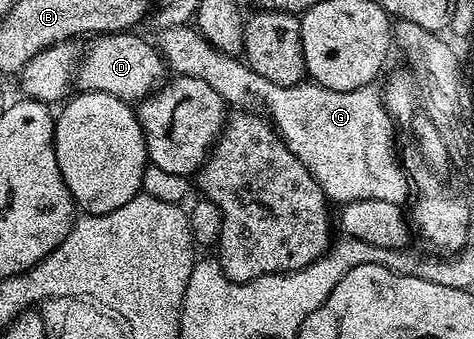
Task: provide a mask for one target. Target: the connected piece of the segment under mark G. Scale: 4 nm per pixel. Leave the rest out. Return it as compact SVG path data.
M191 24L169 26L169 30L158 32L157 47L163 56L164 65L167 65L170 71L172 68L172 73L201 78L201 82L209 82L209 86L213 86L213 90L221 94L223 103L234 109L262 110L266 119L271 121L275 131L285 142L285 146L289 146L293 155L315 176L328 201L339 200L340 205L345 205L365 198L385 198L385 202L397 202L401 205L408 203L409 176L401 160L399 164L398 158L395 157L396 121L387 110L384 93L380 89L378 92L374 83L344 92L322 88L320 84L314 82L304 82L297 86L276 86L274 82L261 78L261 74L257 74L242 59L226 56L224 52L216 50L199 33L198 28Z

